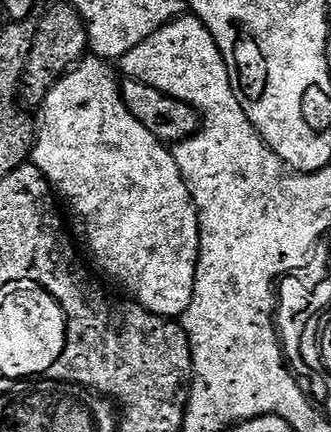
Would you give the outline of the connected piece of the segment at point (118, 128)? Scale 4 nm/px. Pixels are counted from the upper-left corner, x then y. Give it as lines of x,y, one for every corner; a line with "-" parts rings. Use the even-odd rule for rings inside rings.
93,55
87,56
85,60
81,62
81,64
71,69
70,72
66,74
66,76
60,78
59,81
57,81
48,91
48,95
44,98
44,100
42,100
42,104
40,106
40,112
42,112
42,118
40,119
37,118
37,121
36,121
36,140
34,143
34,152
32,154
32,164
46,176
47,181
50,182
51,190
53,190
53,192
57,194
57,196
60,198
61,204
64,206
65,212
68,214
68,217
69,217
68,212
70,212
70,217
72,220
74,220
75,230
73,229
73,232
76,234
76,237
77,237
76,232
78,232
79,238
77,237
77,240
79,242
81,242
80,240
82,240
83,243
86,244
86,249
88,252
91,253
92,256
94,256
95,263
98,264
99,267
102,268
103,271
106,272
107,275
110,276
111,279
114,280
116,284
123,285
123,287
126,288
127,291
130,292
132,296
134,296
131,298
133,298
133,300
137,302
137,304
143,305
145,309
149,311
149,313
155,313
156,315
160,315
161,317
169,317
171,319
178,319
178,318
181,318
182,312
186,310
186,308
188,307
188,303
192,299
192,291
194,290
194,266
196,264
196,257
193,252
178,253
182,249
182,225
180,222
178,222
177,215
174,214
174,201
172,198
170,198
169,191
166,190
166,177
164,174
162,174
162,169
160,166
158,166
158,161
156,158
154,158
153,151
150,150
151,142
148,140
148,134
146,130
143,129
141,125
139,125
138,120
134,118
132,114
127,112
124,106
122,106
121,100
119,100
119,98
115,96
115,94
119,92
120,85
117,80
114,82
114,77
112,74
110,74
110,69
106,65
109,65
109,64
107,64
105,60
99,59

